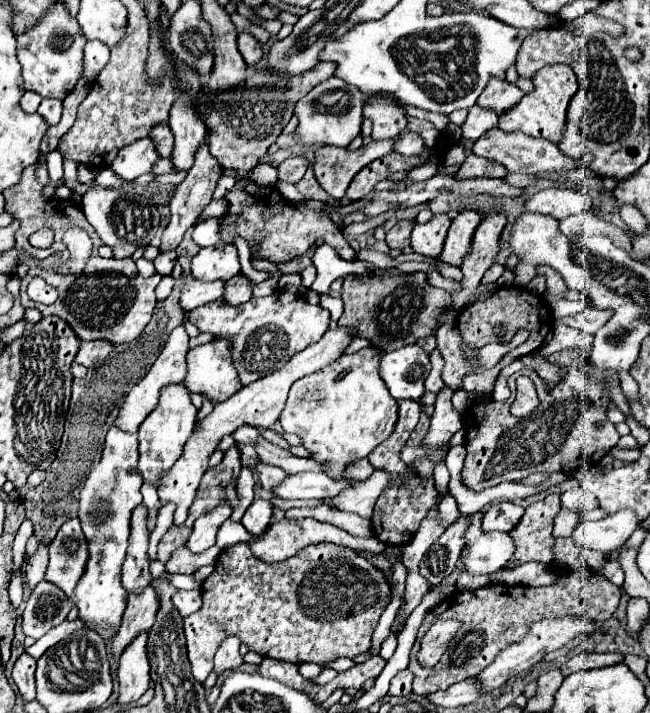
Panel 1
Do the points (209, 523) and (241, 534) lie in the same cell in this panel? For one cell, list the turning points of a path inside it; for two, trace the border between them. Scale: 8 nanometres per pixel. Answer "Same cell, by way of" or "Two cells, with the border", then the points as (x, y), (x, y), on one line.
Two cells, with the border (215, 545), (219, 528), (227, 519), (230, 518)

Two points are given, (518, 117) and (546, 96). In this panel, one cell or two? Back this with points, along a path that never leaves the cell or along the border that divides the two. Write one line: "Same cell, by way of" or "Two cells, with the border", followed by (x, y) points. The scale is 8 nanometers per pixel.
Same cell, by way of (519, 111)

